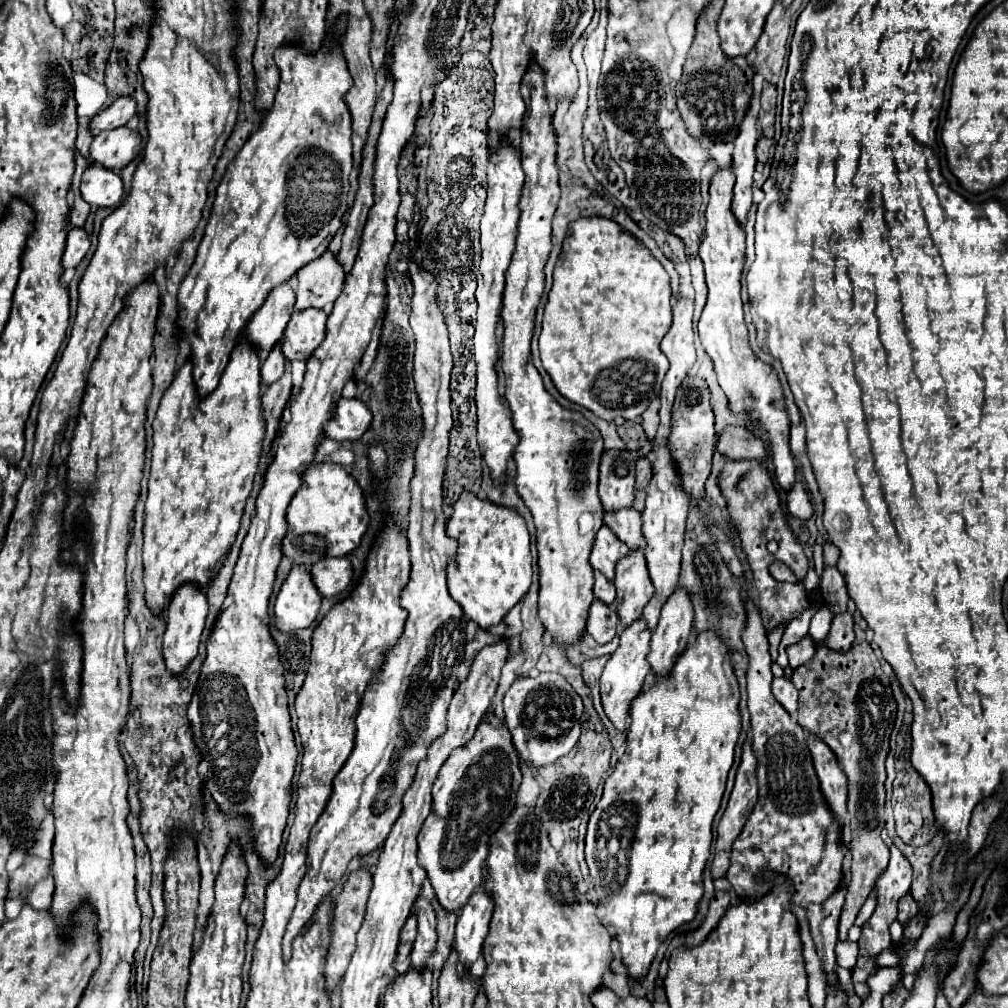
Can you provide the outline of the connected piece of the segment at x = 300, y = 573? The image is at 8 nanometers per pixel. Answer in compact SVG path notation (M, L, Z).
M294 565L274 603L274 623L282 631L308 627L320 611L322 595L318 593L310 571L304 565Z

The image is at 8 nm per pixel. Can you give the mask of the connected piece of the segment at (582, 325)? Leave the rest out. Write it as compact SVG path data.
M606 217L574 221L554 267L554 283L548 293L540 333L542 365L556 389L566 399L608 421L616 417L630 419L630 413L642 415L658 395L662 377L668 371L668 359L660 349L660 341L672 325L670 297L672 289L666 269L632 233L626 233L626 229Z

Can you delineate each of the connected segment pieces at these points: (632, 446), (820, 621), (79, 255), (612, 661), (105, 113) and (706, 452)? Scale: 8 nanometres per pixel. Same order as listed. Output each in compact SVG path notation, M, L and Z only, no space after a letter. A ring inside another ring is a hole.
M624 421L624 425L618 427L618 435L626 443L628 451L636 451L638 455L648 455L652 449L652 441L646 437L642 425L634 421Z
M820 607L820 609L818 609L818 613L816 613L816 615L812 617L812 621L810 621L810 631L808 631L814 641L822 641L822 639L828 635L832 617L834 617L832 611L828 611L826 607Z
M78 227L70 229L68 237L66 237L66 249L62 255L62 267L64 269L76 267L84 259L88 249L90 249L90 239L88 239L86 231L78 229Z
M638 619L632 625L628 625L620 633L620 645L610 655L602 677L600 677L600 695L606 717L612 721L612 725L618 731L626 731L626 717L628 717L628 705L638 695L638 689L642 689L646 675L650 673L648 663L648 651L650 651L650 631L646 629L646 621Z
M118 97L114 103L110 103L106 109L102 109L90 123L92 131L104 131L104 129L116 129L126 125L132 117L136 117L136 101L134 97Z
M690 375L682 381L676 393L676 403L672 409L672 433L668 437L670 451L674 459L680 465L680 475L682 475L682 487L688 495L696 495L698 503L706 499L706 489L704 483L710 475L710 465L714 457L714 413L710 405L710 389L706 387L706 381L700 379L698 375Z

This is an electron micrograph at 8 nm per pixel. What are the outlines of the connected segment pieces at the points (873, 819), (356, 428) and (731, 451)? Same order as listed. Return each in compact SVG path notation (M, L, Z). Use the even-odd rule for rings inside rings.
M854 625L854 631L856 631L856 639L848 651L834 651L826 645L818 645L812 661L794 669L794 673L792 673L792 683L800 691L798 725L808 729L818 739L822 739L838 755L838 763L844 769L844 773L848 775L848 827L852 833L852 841L850 841L852 862L848 893L846 893L846 901L844 901L844 909L842 909L842 917L840 917L840 941L846 939L846 933L854 925L854 919L856 919L860 907L864 905L866 897L870 895L874 881L888 865L888 847L882 841L880 831L884 829L882 811L884 811L884 799L886 799L884 759L888 755L888 739L890 739L890 733L894 729L894 719L896 719L896 701L894 701L894 695L890 689L890 679L888 679L888 675L884 675L880 661L876 659L870 643L866 641L864 629ZM842 733L848 733L852 737L852 741L846 747L840 743Z
M340 399L334 417L326 423L324 435L334 441L356 441L372 423L370 407L360 399Z
M726 425L718 437L716 451L726 459L760 459L766 461L766 445L746 427Z

